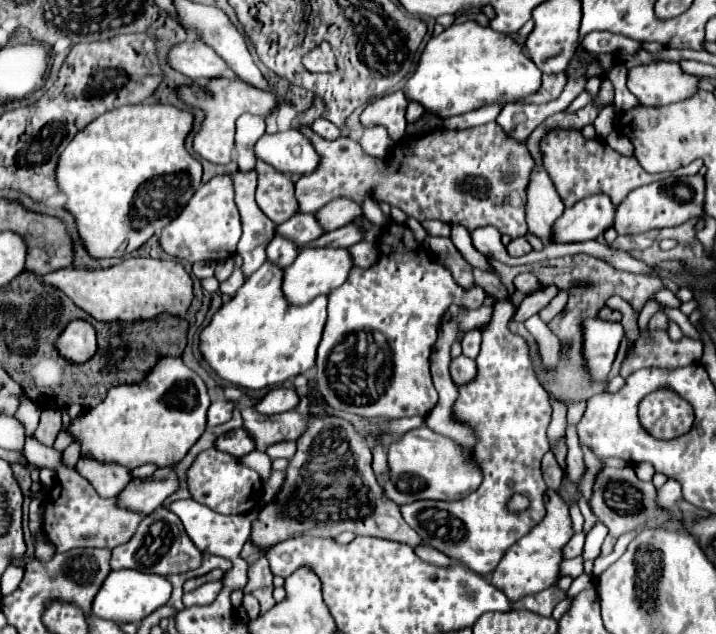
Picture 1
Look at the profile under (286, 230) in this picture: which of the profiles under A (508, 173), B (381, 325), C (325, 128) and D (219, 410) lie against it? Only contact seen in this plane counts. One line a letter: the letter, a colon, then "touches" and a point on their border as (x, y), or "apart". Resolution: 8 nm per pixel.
A: touches (306, 213)
B: apart
C: apart
D: apart

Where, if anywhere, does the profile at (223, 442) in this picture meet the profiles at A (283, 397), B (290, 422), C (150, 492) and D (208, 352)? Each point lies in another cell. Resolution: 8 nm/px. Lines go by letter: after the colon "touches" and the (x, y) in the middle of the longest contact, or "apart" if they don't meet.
A: apart
B: touches (251, 437)
C: apart
D: apart

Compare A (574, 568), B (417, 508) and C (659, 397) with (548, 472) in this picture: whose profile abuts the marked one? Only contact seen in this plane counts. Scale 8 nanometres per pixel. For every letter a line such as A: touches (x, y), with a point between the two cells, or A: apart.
A: apart
B: touches (541, 471)
C: apart

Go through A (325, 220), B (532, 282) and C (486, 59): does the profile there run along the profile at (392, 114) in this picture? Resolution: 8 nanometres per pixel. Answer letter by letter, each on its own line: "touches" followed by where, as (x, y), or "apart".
A: apart
B: apart
C: touches (405, 94)

